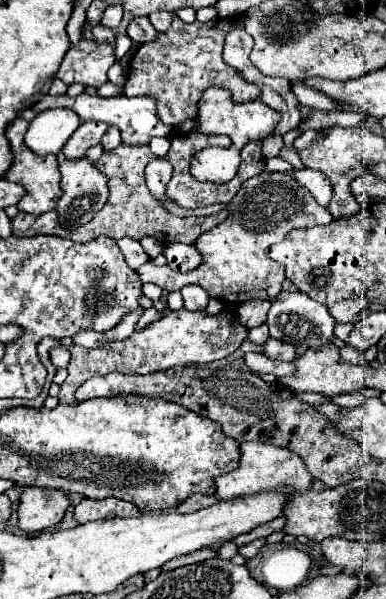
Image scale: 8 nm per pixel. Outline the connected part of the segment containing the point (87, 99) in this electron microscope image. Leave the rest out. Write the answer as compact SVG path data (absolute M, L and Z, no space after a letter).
M81 93L79 97L69 97L69 95L59 95L59 97L51 97L51 95L45 95L41 101L37 101L35 105L31 105L29 109L39 113L39 111L45 111L45 109L55 109L55 107L67 107L67 109L73 109L81 121L103 121L107 125L113 125L121 131L121 141L125 145L147 145L153 137L167 137L173 129L169 129L167 125L161 123L161 119L157 117L157 111L155 111L155 105L153 101L149 101L149 97L125 97L125 95L119 95L119 97L109 97L109 99L103 99L103 97L91 97L87 93Z

